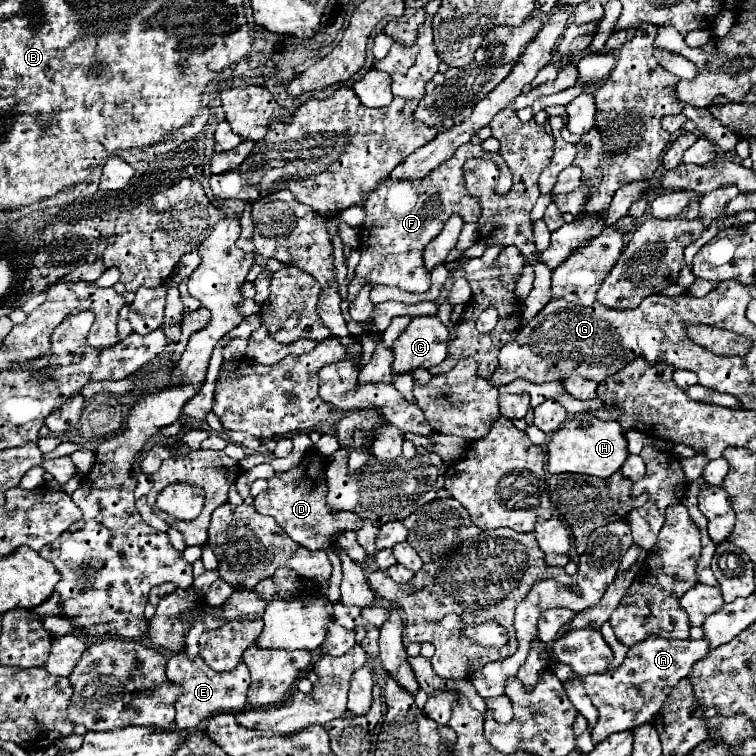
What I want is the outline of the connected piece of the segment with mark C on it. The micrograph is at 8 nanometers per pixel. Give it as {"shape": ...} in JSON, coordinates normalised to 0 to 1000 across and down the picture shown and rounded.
{"shape":[[[577,418],[545,421],[542,431],[521,452],[521,495],[550,487],[571,487],[590,474],[593,434]]]}

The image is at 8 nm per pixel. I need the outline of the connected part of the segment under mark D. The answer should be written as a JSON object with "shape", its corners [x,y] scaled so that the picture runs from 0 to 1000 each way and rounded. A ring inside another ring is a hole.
{"shape":[[[415,595],[405,598],[405,603],[389,619],[384,619],[381,624],[365,624],[360,632],[354,632],[354,646],[336,659],[339,677],[360,683],[378,701],[378,706],[384,706],[386,714],[392,714],[407,728],[431,728],[439,722],[444,706],[466,701],[474,706],[476,722],[492,735],[497,730],[495,714],[497,714],[500,693],[489,688],[479,688],[468,677],[439,677],[434,672],[431,667],[434,640],[426,632],[431,616],[434,616],[431,603]]]}

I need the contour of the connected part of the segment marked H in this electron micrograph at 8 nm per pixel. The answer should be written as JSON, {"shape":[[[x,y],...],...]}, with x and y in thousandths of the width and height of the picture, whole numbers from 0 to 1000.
{"shape":[[[780,545],[762,548],[749,556],[730,577],[725,587],[725,624],[728,627],[778,627],[791,632],[810,630],[831,606],[828,577],[823,574],[820,561],[796,558]]]}

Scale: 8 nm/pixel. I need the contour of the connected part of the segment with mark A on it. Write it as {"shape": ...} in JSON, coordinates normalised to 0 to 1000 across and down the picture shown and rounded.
{"shape":[[[857,841],[831,860],[825,876],[815,886],[772,894],[770,902],[775,918],[792,940],[790,956],[780,968],[783,981],[794,984],[804,971],[836,966],[860,955],[876,937],[892,905],[907,897],[918,876],[937,868],[937,862],[934,847],[881,847],[873,841]]]}

